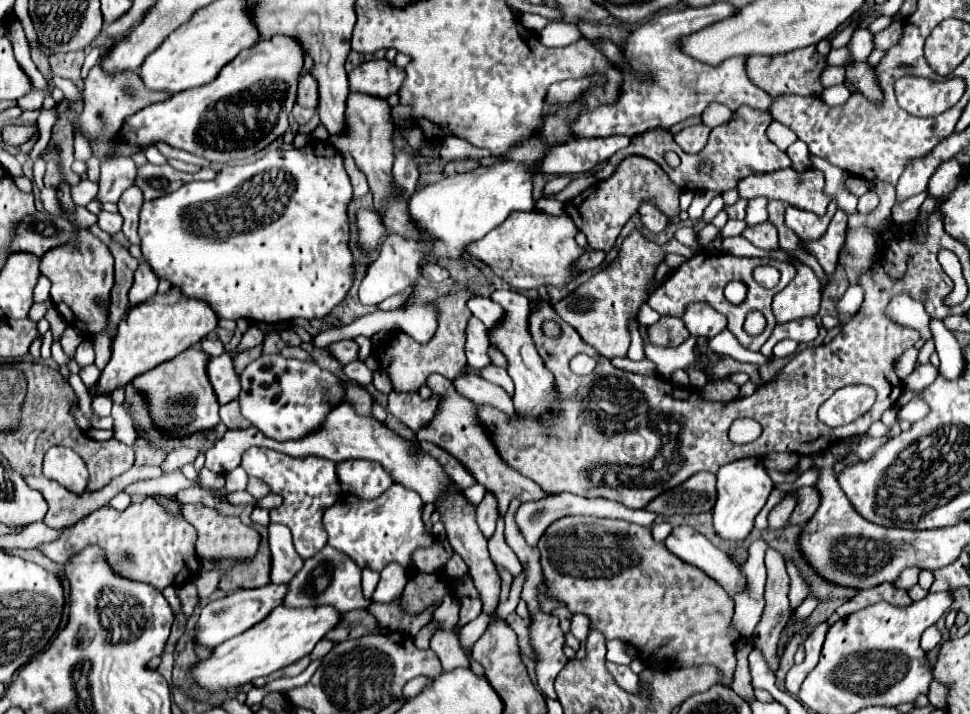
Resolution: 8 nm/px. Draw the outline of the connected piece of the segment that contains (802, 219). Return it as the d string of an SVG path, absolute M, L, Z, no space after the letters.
M787 205L787 209L785 209L785 225L791 227L799 235L801 241L823 237L829 221L831 221L829 215L819 217L819 215L813 215L809 211L801 211L791 205Z

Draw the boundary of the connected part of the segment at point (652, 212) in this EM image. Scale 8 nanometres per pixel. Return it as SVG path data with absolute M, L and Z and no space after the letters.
M645 201L639 207L639 213L641 213L641 219L647 225L647 229L651 229L653 233L659 233L669 221L669 217L665 217L661 211L657 211L657 207L653 203L649 203L649 201Z

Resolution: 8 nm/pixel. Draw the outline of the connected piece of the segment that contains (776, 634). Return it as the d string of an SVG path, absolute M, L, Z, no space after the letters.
M767 549L765 553L765 567L767 567L765 609L763 609L761 621L757 623L753 631L753 647L765 653L765 659L769 661L769 671L777 673L779 669L777 643L791 615L789 575L787 575L783 557L773 549Z

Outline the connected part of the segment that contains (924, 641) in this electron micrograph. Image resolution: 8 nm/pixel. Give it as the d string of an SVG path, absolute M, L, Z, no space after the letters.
M933 625L933 627L927 629L927 633L923 633L923 637L921 637L921 647L923 647L923 651L931 651L939 641L941 641L941 633L939 633L937 627Z

